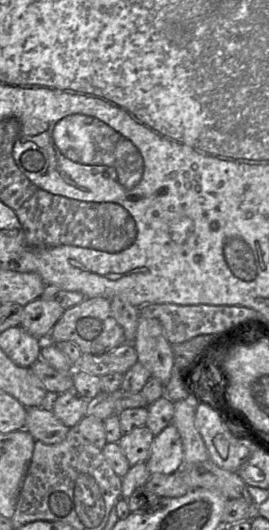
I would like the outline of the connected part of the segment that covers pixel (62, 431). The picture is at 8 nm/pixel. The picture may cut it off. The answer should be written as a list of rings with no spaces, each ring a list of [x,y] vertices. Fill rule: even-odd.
[[[42,406],[27,408],[24,429],[34,437],[35,441],[56,444],[65,439],[70,428],[55,416],[49,406]]]

